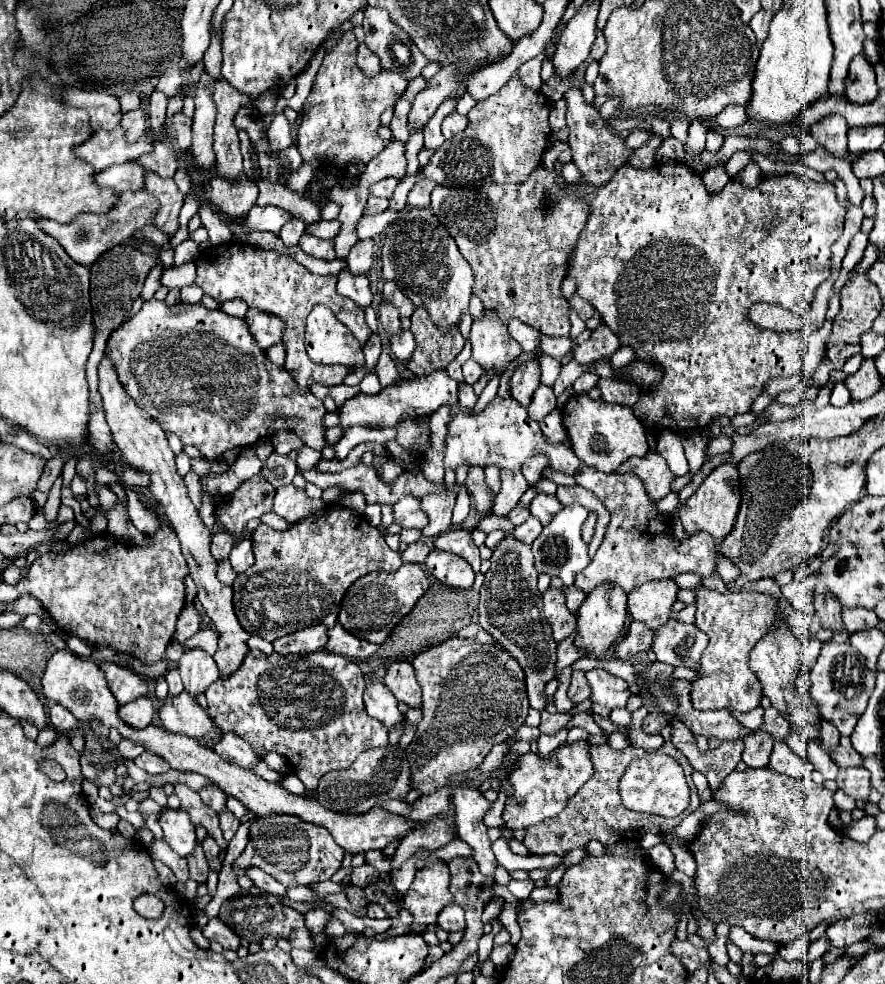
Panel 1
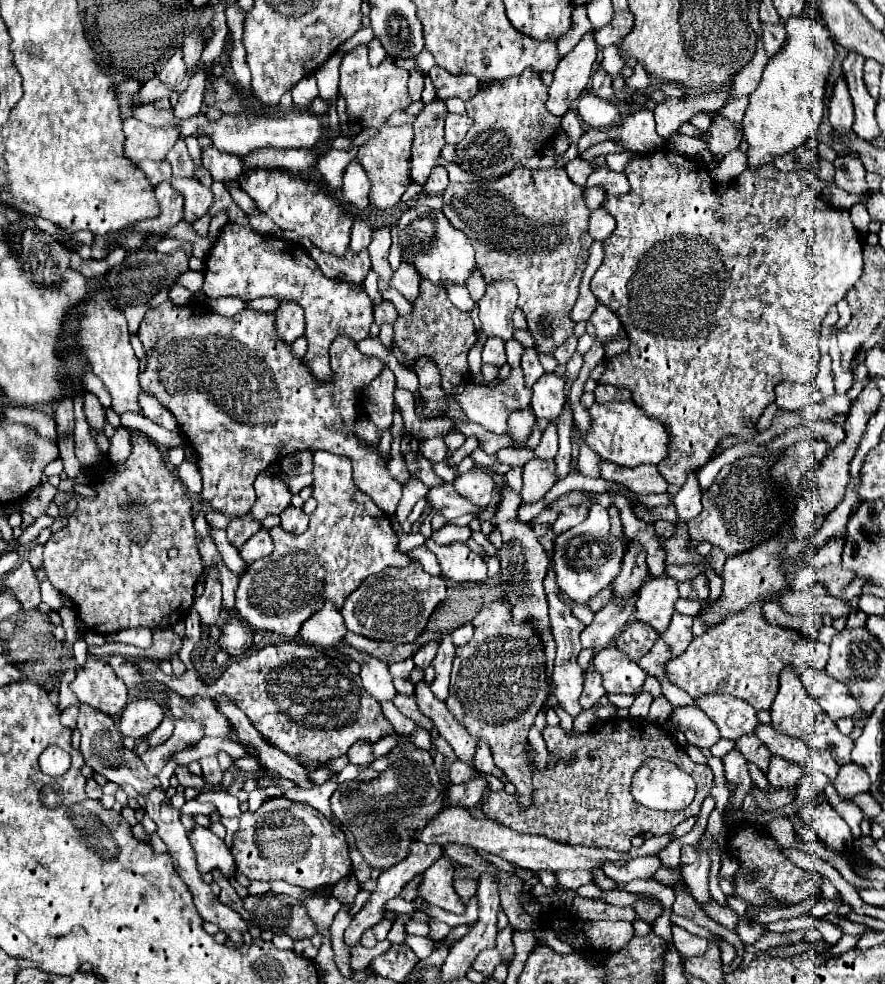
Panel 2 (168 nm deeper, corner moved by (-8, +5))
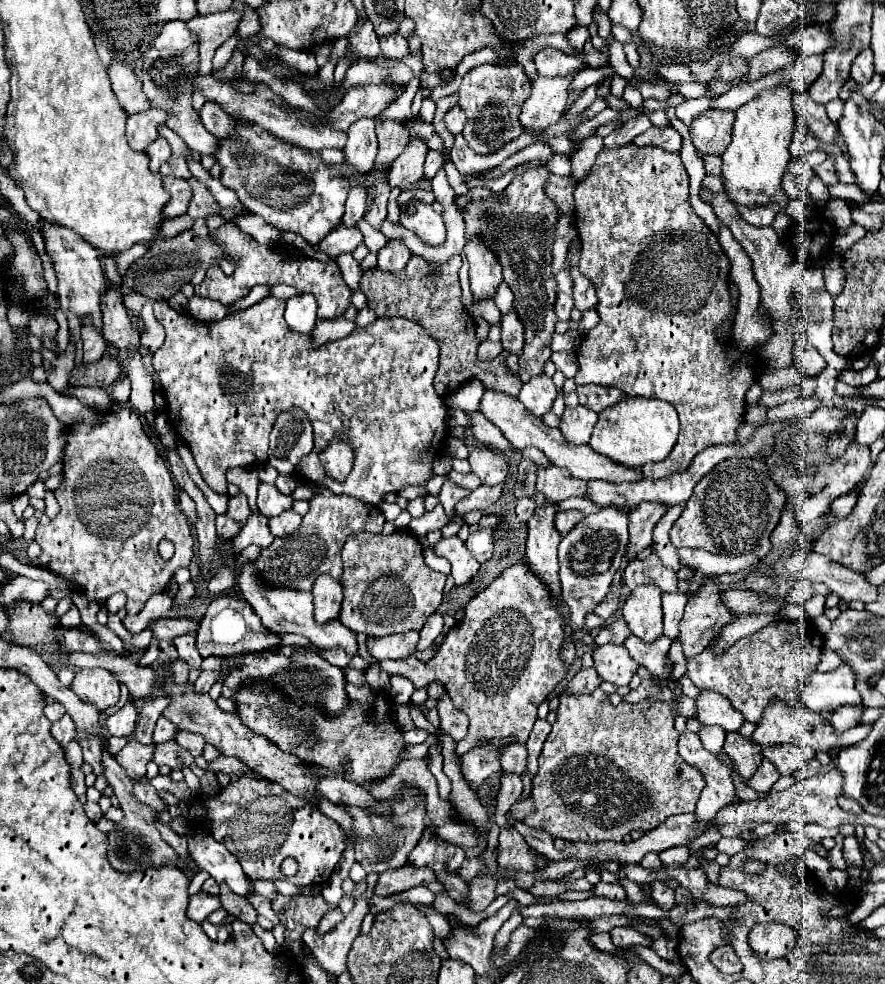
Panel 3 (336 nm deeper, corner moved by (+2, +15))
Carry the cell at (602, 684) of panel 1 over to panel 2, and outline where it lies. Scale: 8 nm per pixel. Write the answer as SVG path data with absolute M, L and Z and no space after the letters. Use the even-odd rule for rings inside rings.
M617 647L601 649L593 659L593 667L603 677L607 693L639 693L647 677L647 673Z

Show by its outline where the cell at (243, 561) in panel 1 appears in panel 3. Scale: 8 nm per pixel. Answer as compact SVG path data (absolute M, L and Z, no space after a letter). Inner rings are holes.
M253 513L249 515L247 523L243 525L241 533L237 537L233 537L235 541L235 549L245 549L247 545L259 545L259 547L267 547L273 543L273 535L269 531L267 525L267 517L261 513Z

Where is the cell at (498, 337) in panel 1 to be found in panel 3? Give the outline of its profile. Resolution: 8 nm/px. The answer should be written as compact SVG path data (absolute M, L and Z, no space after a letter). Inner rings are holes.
M471 237L465 245L465 257L469 261L469 279L471 279L471 291L473 299L493 299L501 277L501 263L497 255L483 245L483 239Z

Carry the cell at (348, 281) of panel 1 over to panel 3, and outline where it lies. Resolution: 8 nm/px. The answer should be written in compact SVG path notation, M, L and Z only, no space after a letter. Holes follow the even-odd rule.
M341 223L317 247L325 251L331 259L335 259L339 253L353 253L359 243L363 243L361 231L357 227L345 227Z

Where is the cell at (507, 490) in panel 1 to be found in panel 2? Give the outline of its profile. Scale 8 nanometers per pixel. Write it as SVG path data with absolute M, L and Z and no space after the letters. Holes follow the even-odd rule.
M533 459L523 465L523 487L521 487L521 499L523 503L535 503L539 501L555 483L555 461L543 461Z

